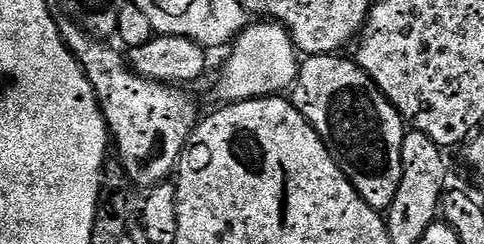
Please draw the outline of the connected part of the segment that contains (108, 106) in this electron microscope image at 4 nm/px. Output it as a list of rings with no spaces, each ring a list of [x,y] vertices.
[[[65,18],[60,21],[61,37],[65,39],[65,45],[77,59],[86,78],[91,82],[93,93],[97,95],[97,105],[101,107],[101,113],[105,124],[109,127],[109,135],[115,145],[116,159],[125,168],[130,181],[134,185],[142,184],[145,190],[155,184],[168,181],[174,175],[177,161],[181,158],[181,151],[189,142],[189,136],[199,123],[197,116],[197,104],[188,96],[186,89],[172,84],[160,84],[154,80],[145,80],[138,72],[129,67],[128,59],[121,56],[113,48],[108,48],[108,43],[94,38],[88,32],[84,32],[78,24]]]

